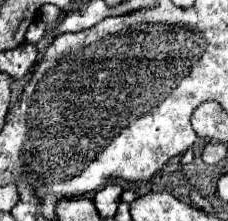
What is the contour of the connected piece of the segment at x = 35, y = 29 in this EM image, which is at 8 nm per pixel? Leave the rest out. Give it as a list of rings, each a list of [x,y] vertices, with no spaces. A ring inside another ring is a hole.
[[[43,22],[32,23],[25,35],[25,39],[28,43],[37,43],[46,32],[45,24]]]

